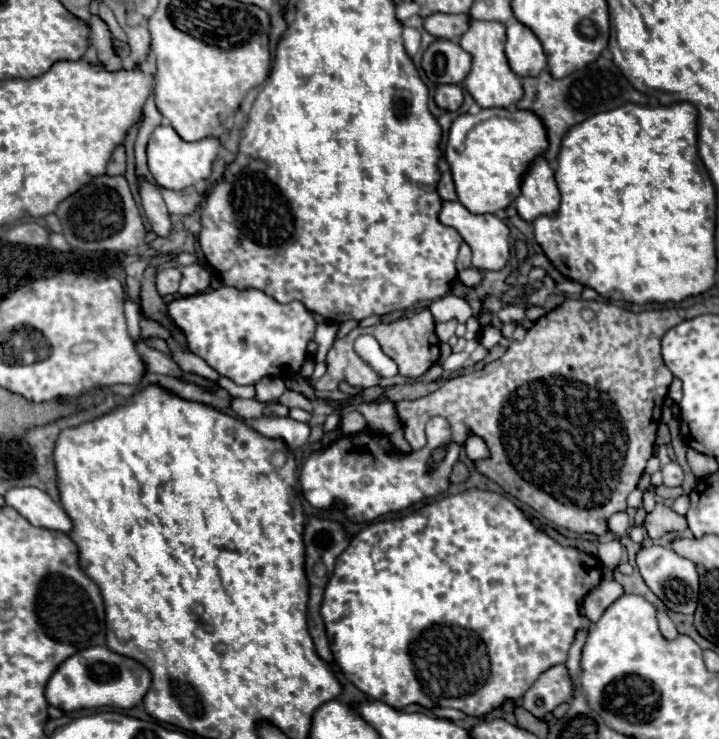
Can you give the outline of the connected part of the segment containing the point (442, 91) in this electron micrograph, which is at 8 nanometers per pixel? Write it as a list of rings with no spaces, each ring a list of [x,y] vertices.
[[[440,85],[436,89],[436,95],[434,95],[434,101],[440,109],[446,109],[446,111],[458,111],[464,97],[462,97],[462,87],[460,85]]]

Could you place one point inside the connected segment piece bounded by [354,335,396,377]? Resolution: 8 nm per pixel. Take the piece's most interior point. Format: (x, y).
(367, 347)

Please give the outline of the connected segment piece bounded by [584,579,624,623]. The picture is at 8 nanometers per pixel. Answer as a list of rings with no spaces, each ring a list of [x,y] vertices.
[[[602,579],[598,587],[594,587],[588,597],[584,599],[584,609],[586,609],[586,617],[590,623],[596,623],[602,613],[608,609],[608,605],[612,605],[620,595],[622,595],[622,587],[616,581],[608,581]]]

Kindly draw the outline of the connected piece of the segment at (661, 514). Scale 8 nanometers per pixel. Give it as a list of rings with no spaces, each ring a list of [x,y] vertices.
[[[656,503],[656,507],[646,515],[644,527],[648,535],[656,539],[668,531],[684,531],[688,525],[686,525],[686,517],[678,515],[672,507],[664,503]]]

